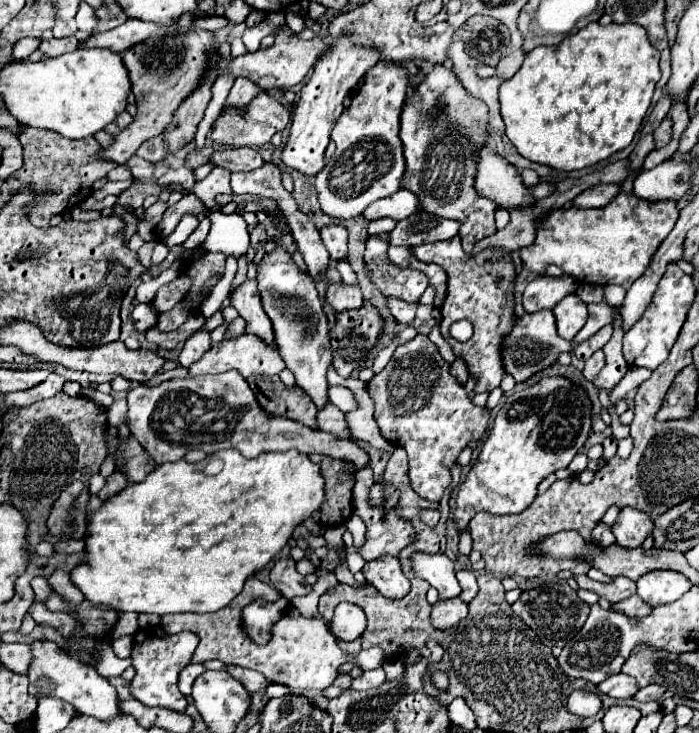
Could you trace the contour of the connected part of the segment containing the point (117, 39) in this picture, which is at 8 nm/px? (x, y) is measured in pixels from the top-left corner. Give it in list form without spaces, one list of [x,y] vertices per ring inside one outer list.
[[[127,19],[123,25],[91,37],[85,43],[85,47],[105,47],[105,49],[111,49],[115,53],[123,53],[125,49],[129,49],[129,47],[133,47],[133,45],[137,45],[153,35],[159,35],[159,33],[161,33],[161,27],[157,23]]]

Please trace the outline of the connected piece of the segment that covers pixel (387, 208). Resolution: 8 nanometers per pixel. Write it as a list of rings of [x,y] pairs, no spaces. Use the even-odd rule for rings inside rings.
[[[401,189],[401,191],[393,193],[393,197],[385,197],[381,201],[375,201],[373,205],[369,205],[363,211],[363,217],[365,217],[365,221],[375,221],[375,219],[383,219],[383,217],[391,217],[391,219],[399,221],[417,211],[419,211],[417,197],[411,191]]]

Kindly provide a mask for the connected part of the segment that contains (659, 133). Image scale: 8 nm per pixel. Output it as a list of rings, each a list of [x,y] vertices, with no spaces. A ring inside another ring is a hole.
[[[667,115],[655,131],[655,145],[665,147],[671,141],[671,137],[673,137],[673,119]]]

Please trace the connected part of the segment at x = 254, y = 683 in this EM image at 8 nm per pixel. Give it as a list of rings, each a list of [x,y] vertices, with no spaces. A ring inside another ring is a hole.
[[[233,665],[227,667],[227,671],[229,671],[233,677],[241,679],[243,685],[245,685],[245,689],[249,689],[249,693],[261,691],[261,689],[265,689],[265,687],[271,685],[259,671],[251,671],[251,669],[243,669],[243,667],[233,667]]]

